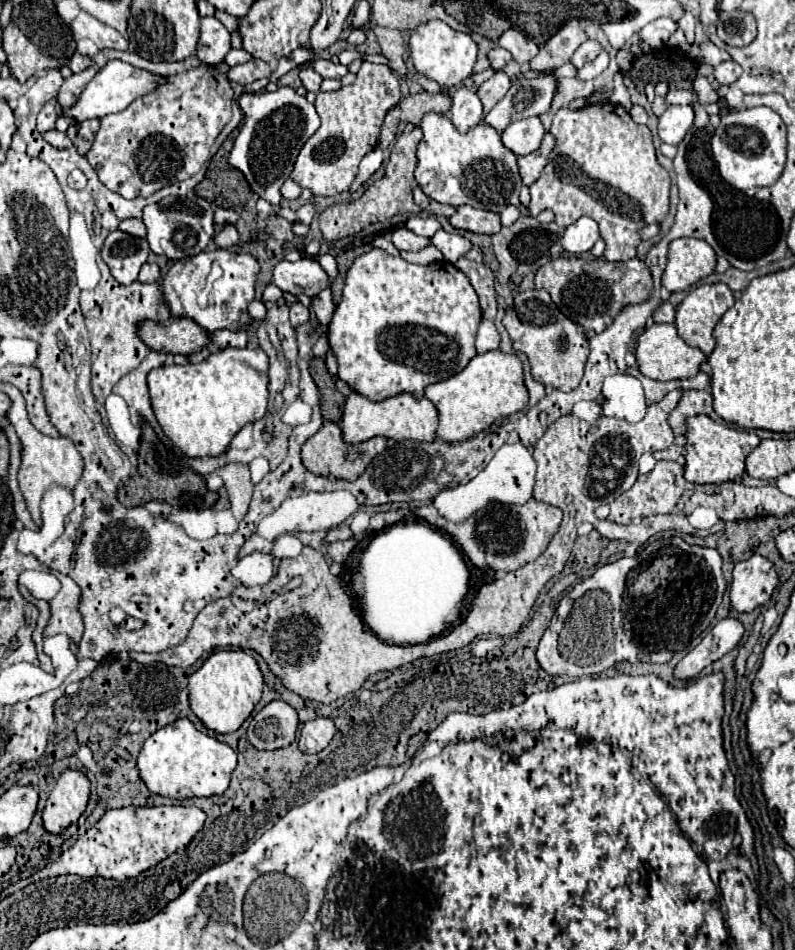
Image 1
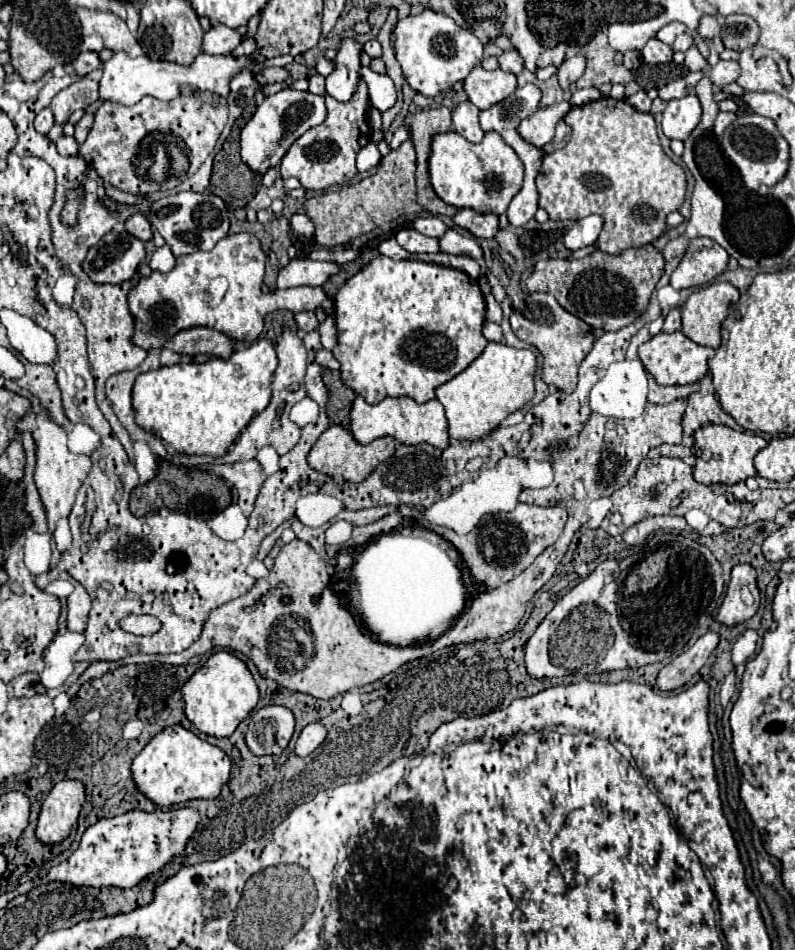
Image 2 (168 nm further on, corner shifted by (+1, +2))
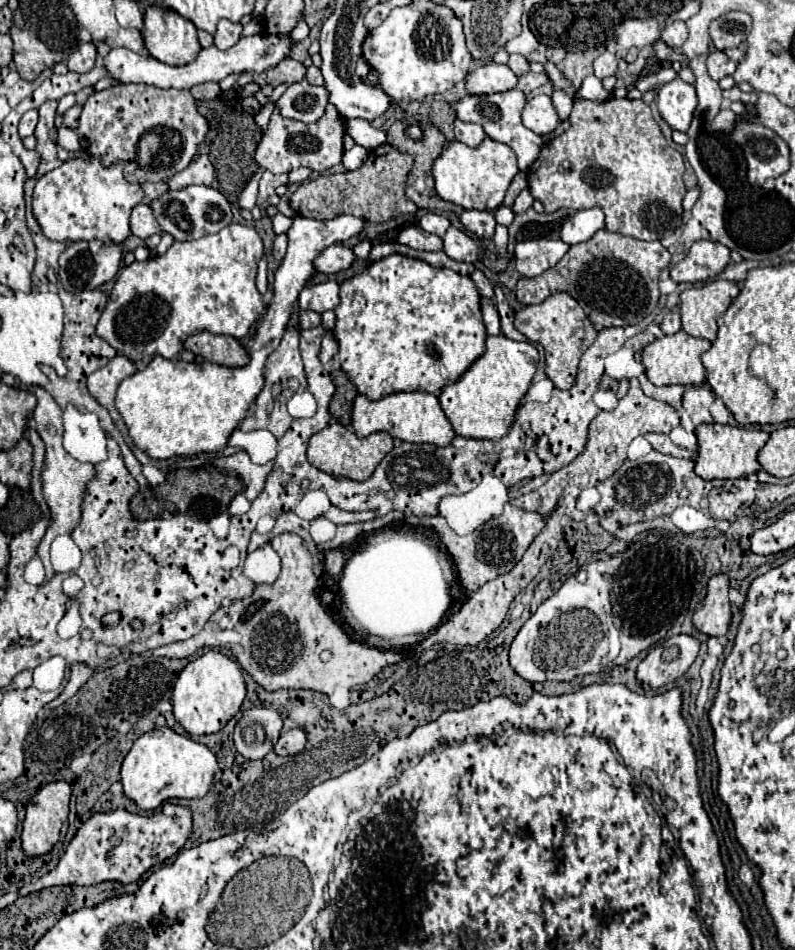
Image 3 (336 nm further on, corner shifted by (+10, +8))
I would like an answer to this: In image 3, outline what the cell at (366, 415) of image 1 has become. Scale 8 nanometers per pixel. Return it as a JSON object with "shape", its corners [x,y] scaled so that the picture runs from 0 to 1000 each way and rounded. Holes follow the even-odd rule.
{"shape":[[[517,412],[517,414],[494,414],[482,418],[479,422],[464,422],[457,416],[449,416],[444,424],[444,452],[452,460],[462,460],[474,454],[484,454],[504,464],[514,466],[542,466],[550,471],[562,471],[570,460],[572,452],[560,439],[555,424],[547,416],[535,412]]]}

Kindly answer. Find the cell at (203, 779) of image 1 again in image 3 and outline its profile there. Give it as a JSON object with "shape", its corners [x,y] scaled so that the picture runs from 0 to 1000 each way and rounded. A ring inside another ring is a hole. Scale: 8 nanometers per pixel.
{"shape":[[[213,765],[192,767],[177,774],[152,805],[152,826],[160,841],[165,841],[175,852],[197,852],[210,841],[250,841],[258,839],[275,805],[270,795],[253,782],[223,774]]]}

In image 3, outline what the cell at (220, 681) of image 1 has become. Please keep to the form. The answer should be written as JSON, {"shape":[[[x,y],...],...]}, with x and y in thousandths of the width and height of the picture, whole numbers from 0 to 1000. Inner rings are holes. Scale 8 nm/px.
{"shape":[[[260,685],[258,689],[248,692],[240,696],[225,711],[218,732],[215,732],[215,742],[218,742],[218,753],[228,765],[248,776],[248,774],[265,774],[278,769],[286,759],[303,746],[303,740],[308,736],[308,717],[303,711],[303,704],[296,696],[291,696],[286,689],[278,685]]]}

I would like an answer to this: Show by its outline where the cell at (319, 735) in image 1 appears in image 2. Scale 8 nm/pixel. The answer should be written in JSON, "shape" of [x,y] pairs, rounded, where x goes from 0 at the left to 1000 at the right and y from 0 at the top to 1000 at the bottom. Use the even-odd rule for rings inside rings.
{"shape":[[[403,759],[387,761],[372,780],[372,795],[377,797],[390,795],[408,778],[410,778],[410,765]]]}

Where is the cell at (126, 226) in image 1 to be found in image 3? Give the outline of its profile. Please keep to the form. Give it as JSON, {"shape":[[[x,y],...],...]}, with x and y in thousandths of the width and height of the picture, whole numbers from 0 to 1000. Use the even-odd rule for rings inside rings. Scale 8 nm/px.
{"shape":[[[175,214],[165,222],[165,245],[177,252],[185,252],[192,245],[205,245],[197,231],[192,228],[192,220],[187,214]]]}

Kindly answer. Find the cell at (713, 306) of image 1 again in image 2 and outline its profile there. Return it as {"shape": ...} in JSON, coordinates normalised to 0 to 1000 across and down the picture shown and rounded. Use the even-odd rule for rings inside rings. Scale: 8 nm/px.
{"shape":[[[891,298],[881,306],[873,306],[858,323],[858,351],[878,363],[901,367],[906,363],[906,340],[916,334],[928,313],[931,313],[928,304],[918,298]]]}

